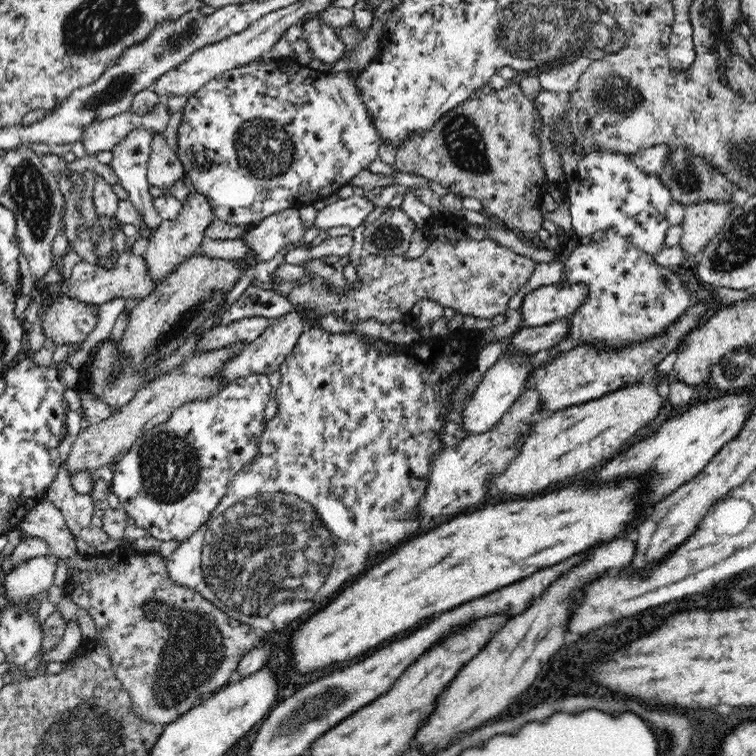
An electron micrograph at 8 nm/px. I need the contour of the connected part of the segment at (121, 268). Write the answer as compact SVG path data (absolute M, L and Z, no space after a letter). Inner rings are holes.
M122 225L112 228L112 241L114 242L114 250L118 253L117 265L110 270L102 269L97 265L92 265L86 261L78 262L71 269L69 278L62 278L62 282L58 284L56 289L51 291L51 302L60 297L68 297L76 299L84 304L96 305L97 307L113 298L144 298L151 292L154 292L155 284L146 271L146 263L142 255L130 255L126 253L125 243L126 236L122 230Z

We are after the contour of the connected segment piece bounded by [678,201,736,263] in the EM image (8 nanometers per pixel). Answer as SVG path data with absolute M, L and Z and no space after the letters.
M714 201L685 206L678 247L684 253L684 260L689 259L687 263L696 260L700 250L720 230L728 214L735 207L735 203L714 203Z

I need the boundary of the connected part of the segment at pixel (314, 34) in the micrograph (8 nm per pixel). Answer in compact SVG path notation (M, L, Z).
M320 18L302 25L303 39L308 40L314 59L334 65L342 56L348 55L344 44L337 38L334 27L327 26Z

